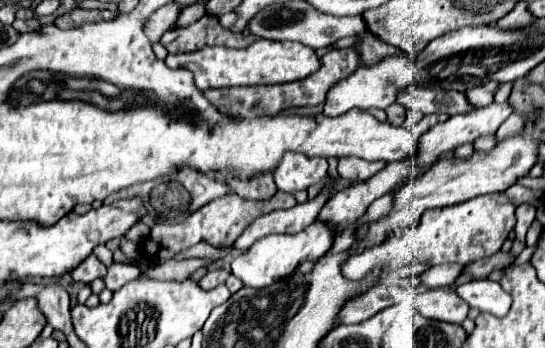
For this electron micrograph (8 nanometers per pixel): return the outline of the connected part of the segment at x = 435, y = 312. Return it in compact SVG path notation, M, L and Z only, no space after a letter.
M430 289L416 297L416 311L434 321L446 321L446 323L462 323L468 315L466 303L458 299L454 291L444 289Z

